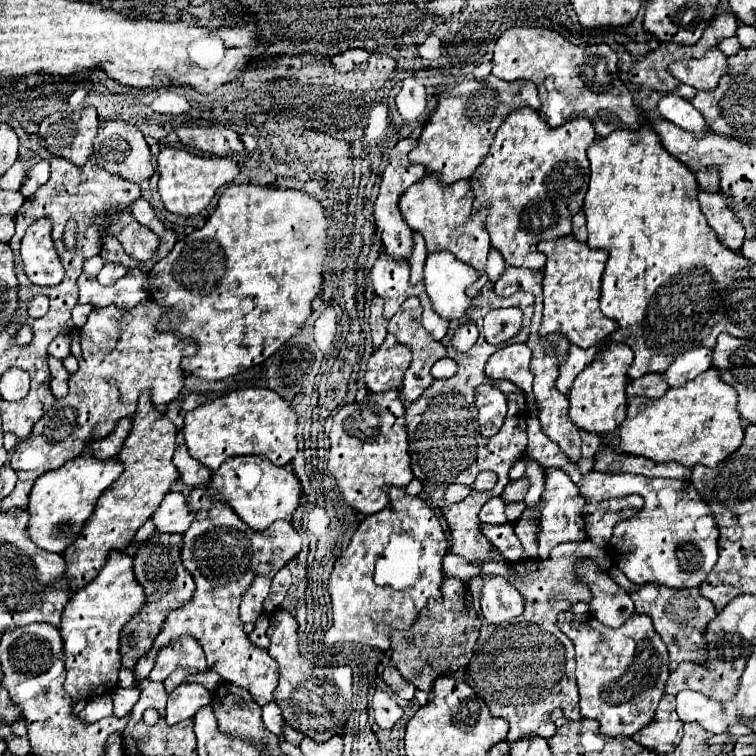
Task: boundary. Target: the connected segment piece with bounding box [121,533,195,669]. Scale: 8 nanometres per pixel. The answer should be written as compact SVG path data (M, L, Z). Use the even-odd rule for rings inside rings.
M155 533L155 537L147 541L145 545L141 545L135 553L135 577L139 585L145 589L147 605L143 607L139 615L135 615L125 625L121 633L121 657L123 657L123 667L127 669L133 669L139 657L151 649L153 639L159 635L167 613L183 607L193 597L195 583L193 583L193 577L185 571L181 563L181 543L183 543L183 537L177 533L175 535Z

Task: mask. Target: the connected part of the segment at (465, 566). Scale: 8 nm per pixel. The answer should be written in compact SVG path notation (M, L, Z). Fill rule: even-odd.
M447 553L445 559L443 559L443 573L447 577L457 577L461 579L463 583L467 583L471 577L479 575L481 569L479 565L473 565L473 563L467 563L463 557L459 555L453 555L453 553Z

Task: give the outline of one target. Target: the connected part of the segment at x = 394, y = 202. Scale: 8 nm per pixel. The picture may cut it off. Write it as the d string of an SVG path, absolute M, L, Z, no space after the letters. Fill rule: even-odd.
M407 137L401 139L389 153L389 161L383 173L383 181L381 181L381 189L379 189L379 197L375 201L375 223L377 223L377 231L381 233L381 241L383 247L387 251L387 255L391 255L391 259L409 259L411 255L411 247L413 247L413 231L407 227L407 223L403 221L403 215L399 211L399 199L401 195L419 179L425 177L425 167L423 165L411 165L407 155L409 151L417 145L417 139Z

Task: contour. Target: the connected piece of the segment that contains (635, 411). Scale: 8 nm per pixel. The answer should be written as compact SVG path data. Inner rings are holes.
M715 367L707 369L693 381L683 387L669 389L661 399L647 399L647 397L633 397L627 405L627 417L621 423L621 451L627 455L641 455L653 461L677 461L685 467L705 465L717 467L727 455L739 449L743 441L743 425L741 415L735 409L737 393L733 387L721 381L719 371Z

